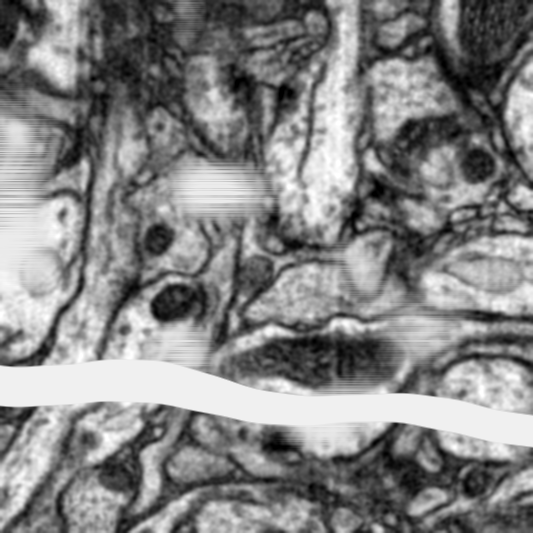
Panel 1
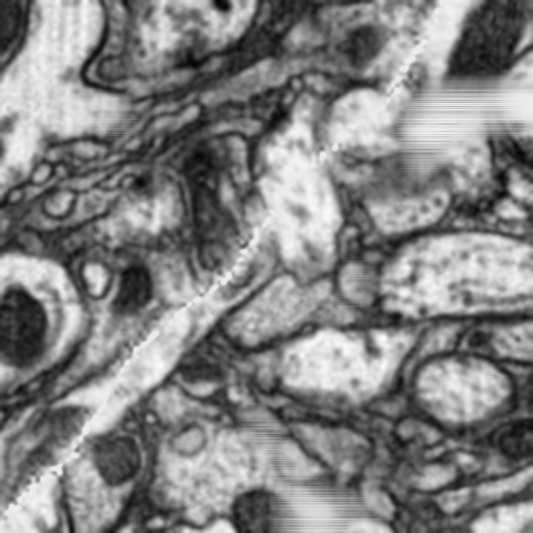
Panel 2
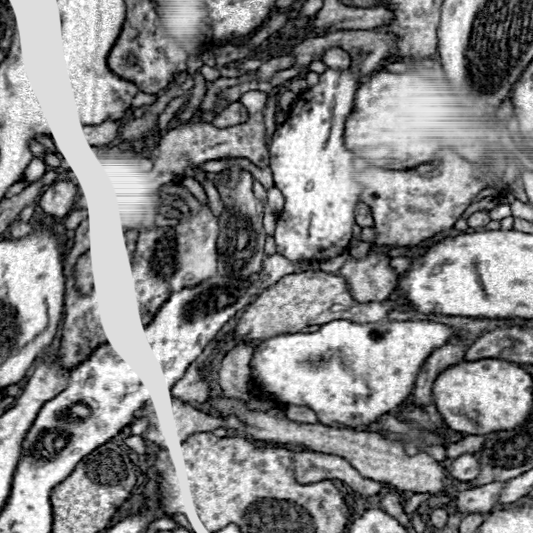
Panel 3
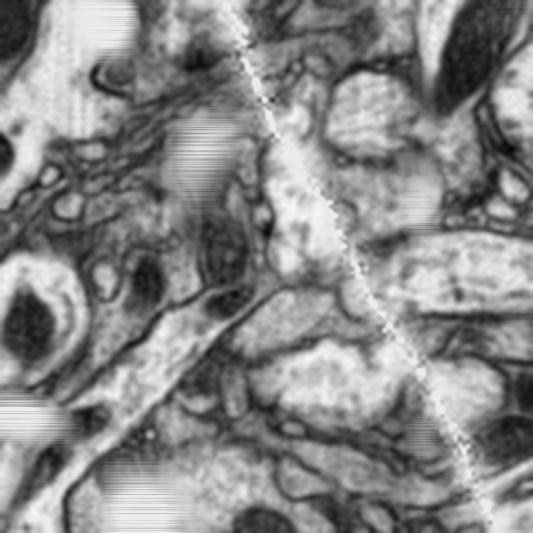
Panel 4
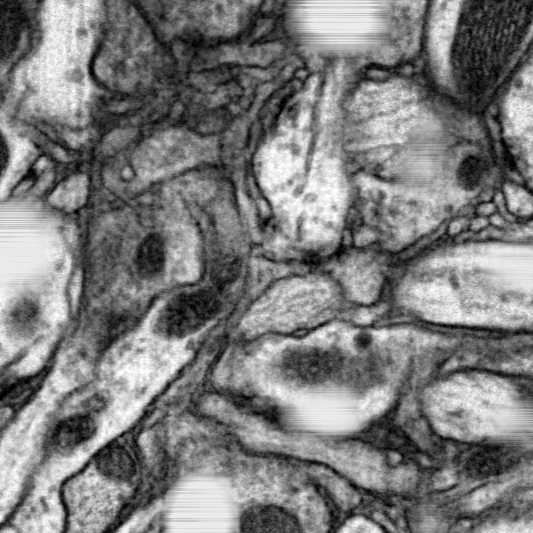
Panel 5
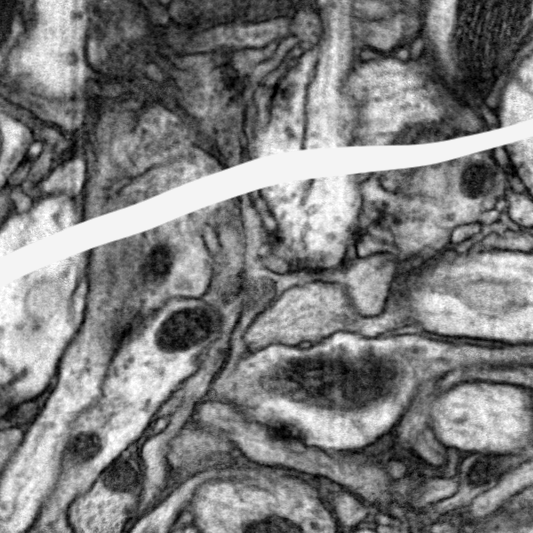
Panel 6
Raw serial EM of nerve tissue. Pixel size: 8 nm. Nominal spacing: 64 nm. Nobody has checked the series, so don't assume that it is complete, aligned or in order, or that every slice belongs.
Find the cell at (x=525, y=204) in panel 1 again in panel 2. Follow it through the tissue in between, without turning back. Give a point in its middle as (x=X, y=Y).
(x=519, y=184)

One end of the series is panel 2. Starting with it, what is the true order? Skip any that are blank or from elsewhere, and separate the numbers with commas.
2, 4, 3, 5, 6, 1

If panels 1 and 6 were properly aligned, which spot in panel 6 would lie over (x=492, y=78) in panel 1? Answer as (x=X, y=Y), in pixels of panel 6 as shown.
(x=490, y=82)

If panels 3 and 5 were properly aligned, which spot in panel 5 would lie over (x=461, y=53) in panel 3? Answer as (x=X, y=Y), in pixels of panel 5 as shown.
(x=446, y=59)

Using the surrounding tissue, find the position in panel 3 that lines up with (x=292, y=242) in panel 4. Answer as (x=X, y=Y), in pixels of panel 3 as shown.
(x=299, y=228)

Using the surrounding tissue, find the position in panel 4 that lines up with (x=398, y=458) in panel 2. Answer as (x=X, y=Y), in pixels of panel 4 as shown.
(x=397, y=473)

